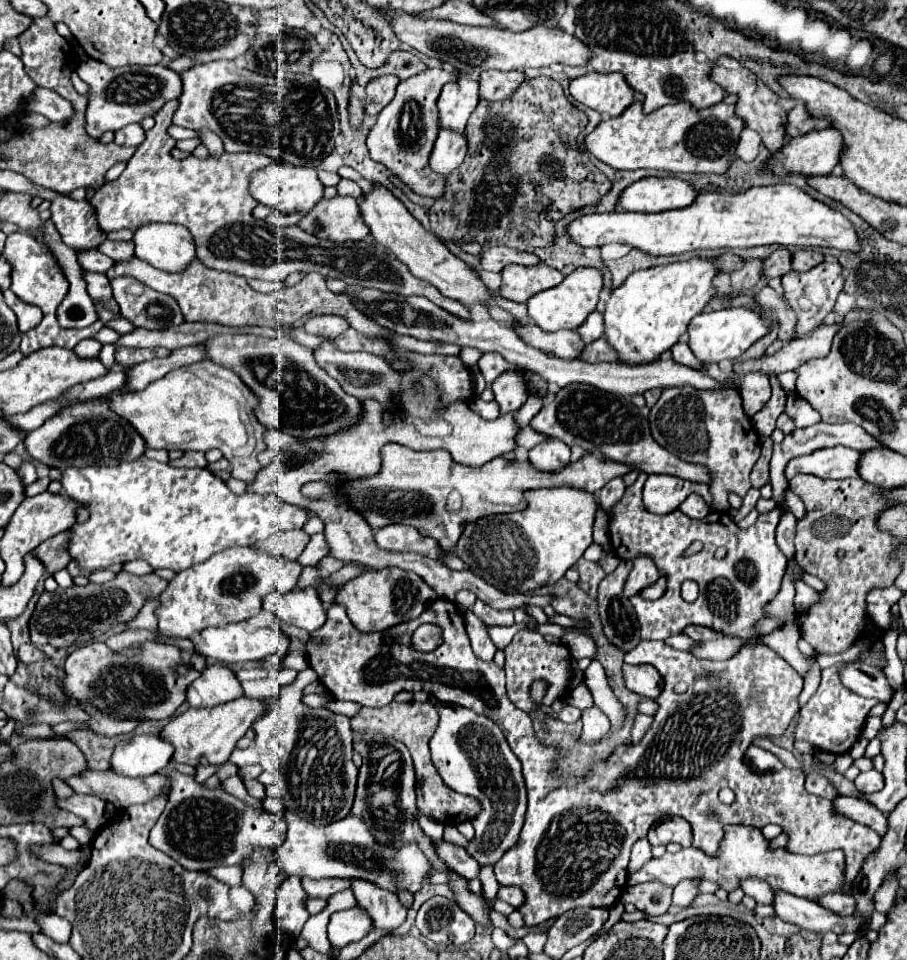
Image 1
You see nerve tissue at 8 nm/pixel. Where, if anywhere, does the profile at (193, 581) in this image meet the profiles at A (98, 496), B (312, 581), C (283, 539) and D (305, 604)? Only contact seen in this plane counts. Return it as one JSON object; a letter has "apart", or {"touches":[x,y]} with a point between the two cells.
{"A":{"touches":[213,553]},"B":{"touches":[299,577]},"C":{"touches":[273,555]},"D":{"touches":[278,592]}}

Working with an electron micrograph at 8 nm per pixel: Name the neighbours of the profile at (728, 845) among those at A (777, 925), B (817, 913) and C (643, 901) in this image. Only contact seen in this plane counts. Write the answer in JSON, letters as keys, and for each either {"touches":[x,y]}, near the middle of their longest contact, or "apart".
{"A":"apart","B":{"touches":[793,894]},"C":{"touches":[651,880]}}

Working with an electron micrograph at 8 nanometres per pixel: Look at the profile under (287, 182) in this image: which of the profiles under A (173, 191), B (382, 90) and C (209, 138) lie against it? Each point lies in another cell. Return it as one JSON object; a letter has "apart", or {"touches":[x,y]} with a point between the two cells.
{"A":{"touches":[250,173]},"B":"apart","C":"apart"}

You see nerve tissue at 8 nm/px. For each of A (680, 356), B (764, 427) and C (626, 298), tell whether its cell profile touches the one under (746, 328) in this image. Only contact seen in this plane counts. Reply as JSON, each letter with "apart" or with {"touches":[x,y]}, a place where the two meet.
{"A":{"touches":[693,352]},"B":"apart","C":{"touches":[691,320]}}

